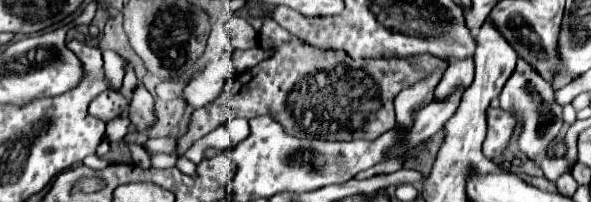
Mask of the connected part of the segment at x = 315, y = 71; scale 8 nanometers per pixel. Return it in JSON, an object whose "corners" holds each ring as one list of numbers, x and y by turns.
{"corners":[[271,19,263,21,259,29,259,39,261,39,261,47,275,47,275,55,267,61,261,61,253,69,239,73,233,79,233,89,221,91,221,95,213,103,193,111,187,133,177,137,175,155,183,155,183,151,187,151,195,141,199,141,203,135,211,133,219,125,231,121,233,117,251,119,257,115,273,117,285,127,289,135,303,137,303,139,315,137,315,139,329,139,329,141,353,141,353,139,373,141,375,137,391,131,395,125,395,113,393,113,395,95,401,89,411,87,421,77,429,75,435,67,445,67,445,63,441,59,435,59,435,55,417,55,417,57,411,57,411,61,407,59,353,61,345,51,319,49,309,43,303,43,303,39,291,35,289,31,283,31,283,27,279,27]]}

